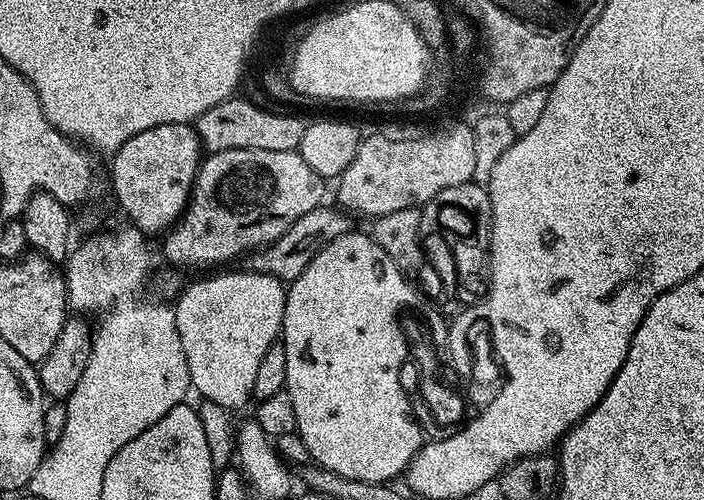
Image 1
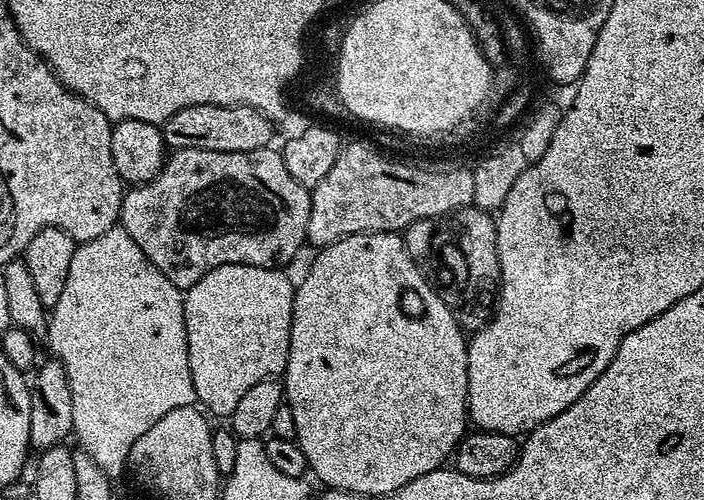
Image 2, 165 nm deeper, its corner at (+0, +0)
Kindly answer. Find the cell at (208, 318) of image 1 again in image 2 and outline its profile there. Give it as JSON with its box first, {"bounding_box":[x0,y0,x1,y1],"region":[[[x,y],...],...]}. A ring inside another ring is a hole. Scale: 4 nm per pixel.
{"bounding_box":[184,264,295,417],"region":[[[245,264],[218,266],[184,292],[188,376],[205,409],[231,417],[250,386],[283,373],[295,297],[293,281],[288,281],[284,270]]]}

